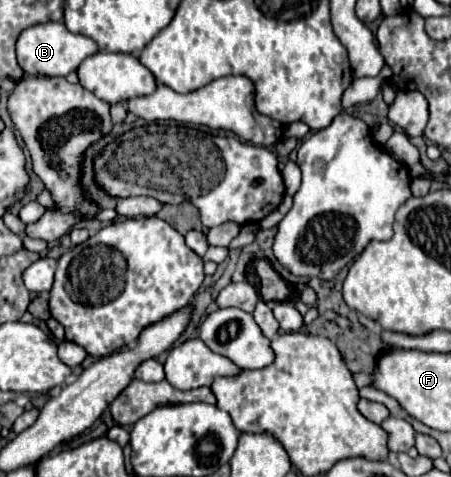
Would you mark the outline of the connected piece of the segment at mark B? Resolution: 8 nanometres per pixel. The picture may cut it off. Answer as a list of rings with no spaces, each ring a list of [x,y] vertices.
[[[45,22],[25,28],[17,38],[17,62],[27,74],[43,74],[43,76],[67,76],[73,72],[87,56],[95,54],[97,44],[83,36],[73,34],[65,28],[63,22]]]

